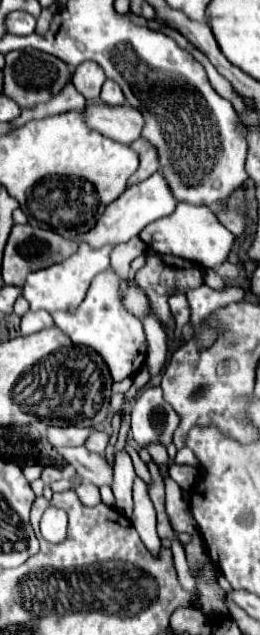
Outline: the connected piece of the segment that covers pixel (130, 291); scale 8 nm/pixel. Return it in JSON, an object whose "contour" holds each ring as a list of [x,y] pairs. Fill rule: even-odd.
{"contour":[[[128,279],[128,281],[122,281],[124,283],[124,289],[122,289],[122,303],[126,307],[128,313],[132,313],[136,319],[144,319],[148,315],[152,315],[152,307],[150,307],[150,301],[146,297],[144,291],[138,289],[138,285],[134,283],[134,279]]]}

